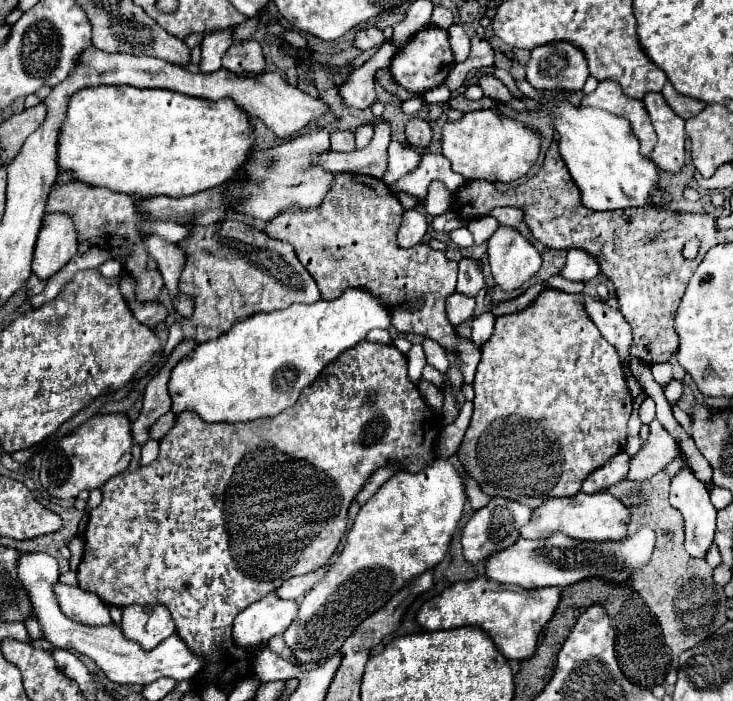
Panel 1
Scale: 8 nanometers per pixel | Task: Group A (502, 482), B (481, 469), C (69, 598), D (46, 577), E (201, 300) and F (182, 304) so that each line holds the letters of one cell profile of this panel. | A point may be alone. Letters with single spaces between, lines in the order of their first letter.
A B
C
D
E
F

